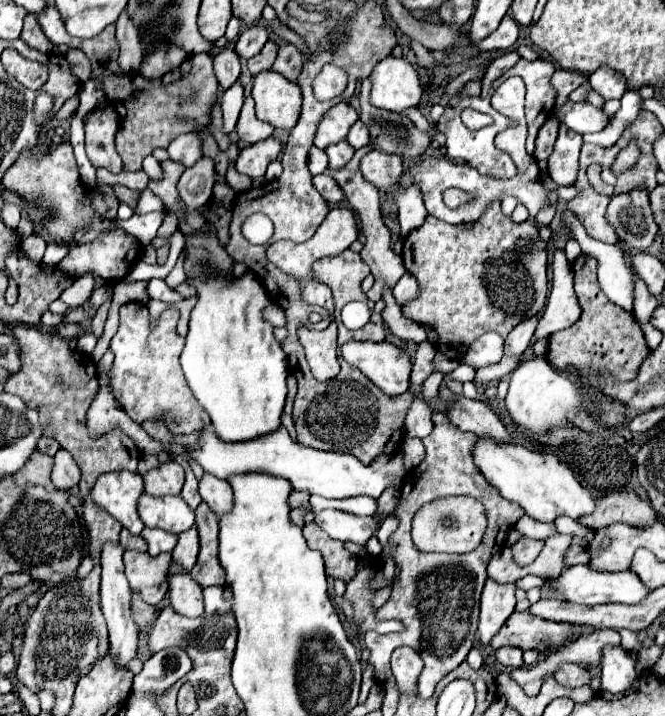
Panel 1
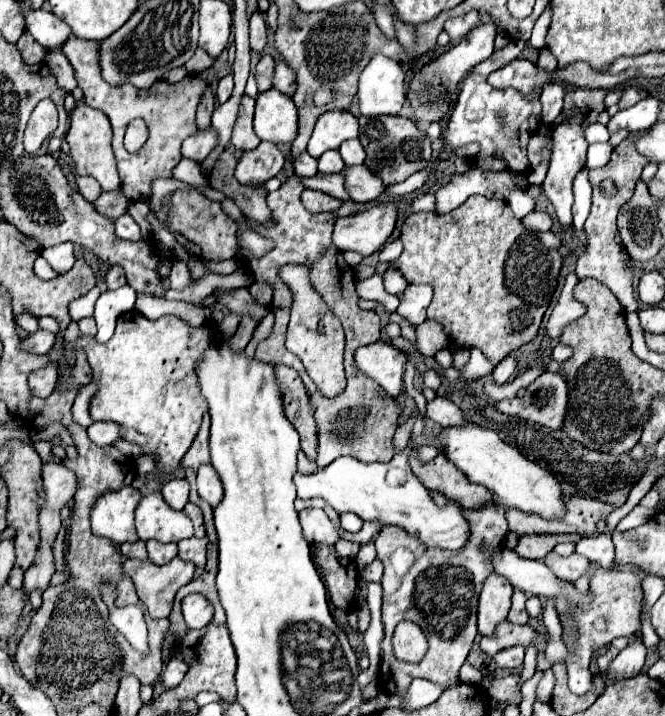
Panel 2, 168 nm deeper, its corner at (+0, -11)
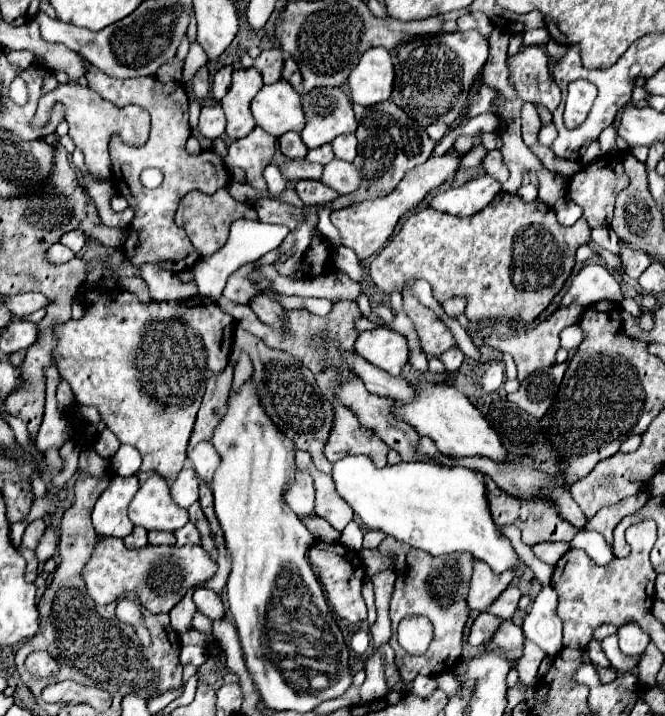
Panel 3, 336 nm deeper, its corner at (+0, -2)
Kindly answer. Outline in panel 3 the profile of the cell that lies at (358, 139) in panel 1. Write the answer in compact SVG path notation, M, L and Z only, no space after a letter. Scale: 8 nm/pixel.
M339 135L331 141L333 153L341 161L353 161L357 155L357 137L355 135Z

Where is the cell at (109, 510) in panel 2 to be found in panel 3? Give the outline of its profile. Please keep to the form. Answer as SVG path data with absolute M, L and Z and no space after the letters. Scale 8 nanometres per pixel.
M113 477L109 487L101 493L93 507L93 527L101 537L127 537L133 529L133 523L127 517L127 505L139 489L139 479L131 477Z

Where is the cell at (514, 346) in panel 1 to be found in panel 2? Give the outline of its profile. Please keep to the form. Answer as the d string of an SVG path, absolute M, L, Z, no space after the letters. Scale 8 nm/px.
M509 354L509 356L505 356L505 358L495 366L495 370L493 370L493 380L495 380L497 384L505 384L505 382L513 376L515 370L517 370L517 358L515 358L513 354Z

